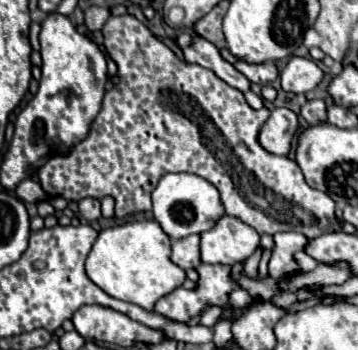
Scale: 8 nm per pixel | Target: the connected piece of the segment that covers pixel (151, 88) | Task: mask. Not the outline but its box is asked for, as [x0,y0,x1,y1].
[37,16,339,240]

